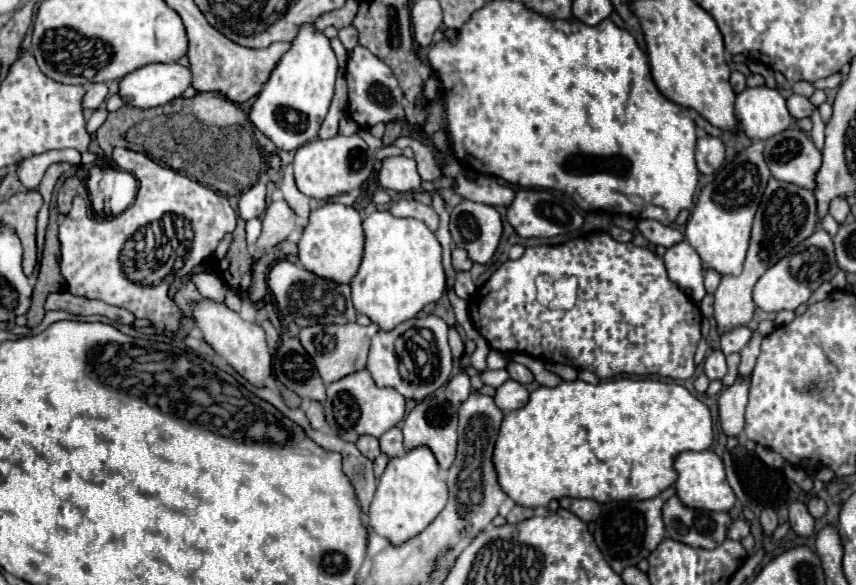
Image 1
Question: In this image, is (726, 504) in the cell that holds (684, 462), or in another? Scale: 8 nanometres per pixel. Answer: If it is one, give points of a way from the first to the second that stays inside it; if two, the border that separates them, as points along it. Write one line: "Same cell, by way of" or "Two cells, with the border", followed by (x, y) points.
Same cell, by way of (696, 460), (707, 498)

